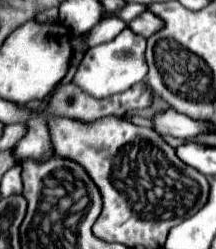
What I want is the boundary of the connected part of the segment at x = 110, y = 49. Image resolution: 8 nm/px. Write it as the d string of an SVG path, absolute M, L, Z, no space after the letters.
M125 28L117 38L113 38L111 42L99 44L95 48L89 48L77 68L77 74L73 78L75 84L79 84L79 88L83 88L85 92L89 92L95 98L105 98L105 96L113 96L119 92L129 90L133 84L145 80L147 76L147 64L145 64L145 38L137 36L133 32L129 32L129 28Z

